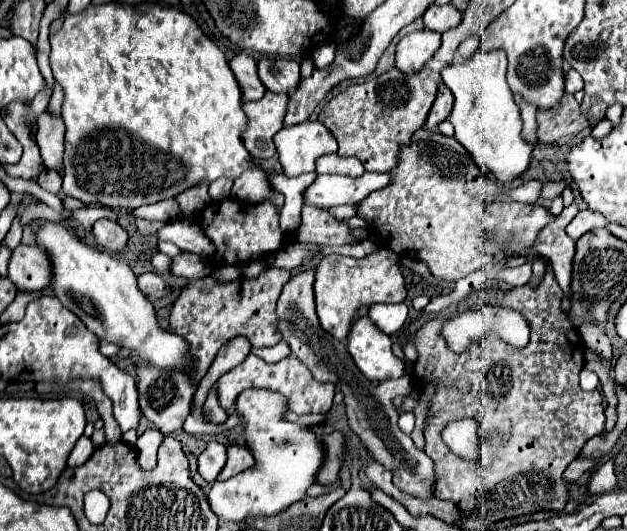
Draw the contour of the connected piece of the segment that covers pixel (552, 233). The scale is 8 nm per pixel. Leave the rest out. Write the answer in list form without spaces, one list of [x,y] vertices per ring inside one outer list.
[[[576,201],[556,217],[556,221],[548,223],[534,245],[528,251],[518,251],[514,255],[526,255],[530,251],[536,251],[542,257],[548,257],[552,261],[552,269],[556,273],[558,285],[564,289],[564,293],[570,297],[570,275],[572,275],[572,259],[574,259],[574,241],[566,235],[566,225],[576,217],[578,205]]]

